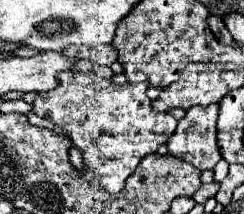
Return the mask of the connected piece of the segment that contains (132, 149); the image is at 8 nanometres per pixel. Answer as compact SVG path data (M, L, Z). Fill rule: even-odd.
M63 71L57 75L59 85L53 91L39 93L33 101L33 113L49 119L67 133L83 155L85 165L95 171L101 187L107 193L121 193L127 177L137 169L139 161L155 153L159 145L177 127L177 119L167 113L155 113L151 99L147 97L149 83L125 83L115 85L109 79L99 77L95 71Z

